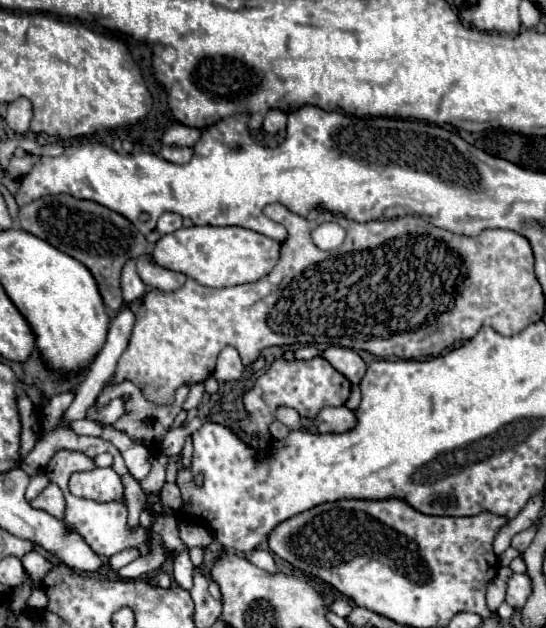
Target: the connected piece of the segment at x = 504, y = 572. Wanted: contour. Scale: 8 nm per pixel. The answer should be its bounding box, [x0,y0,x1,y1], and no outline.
[486,567,512,611]

